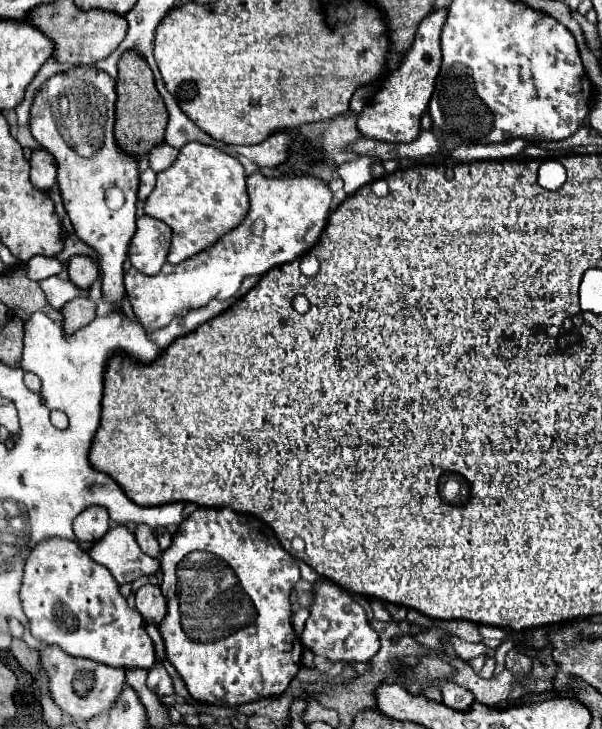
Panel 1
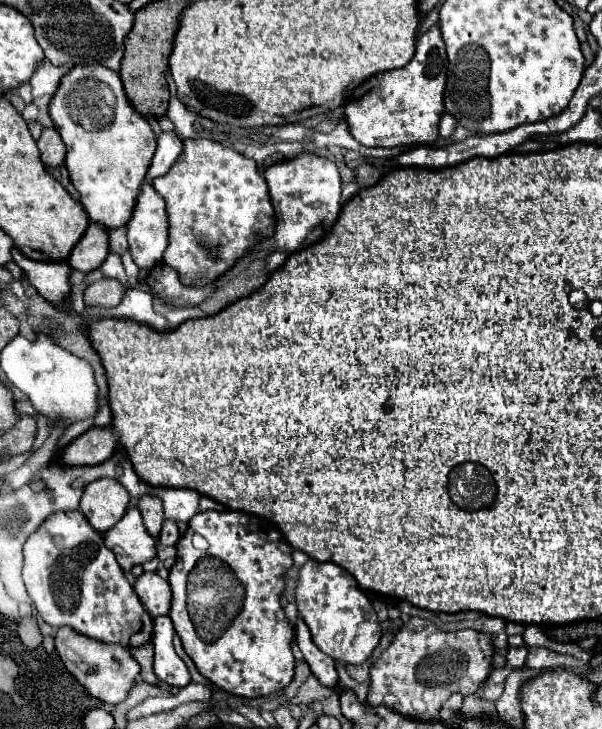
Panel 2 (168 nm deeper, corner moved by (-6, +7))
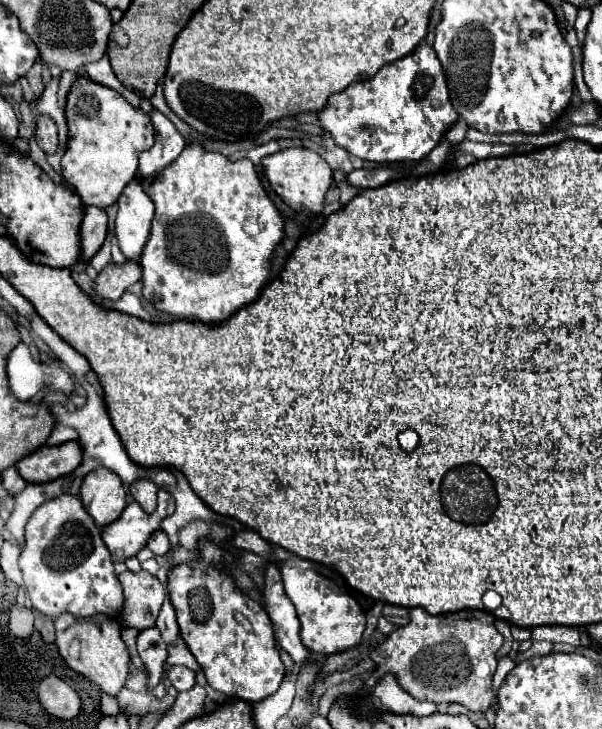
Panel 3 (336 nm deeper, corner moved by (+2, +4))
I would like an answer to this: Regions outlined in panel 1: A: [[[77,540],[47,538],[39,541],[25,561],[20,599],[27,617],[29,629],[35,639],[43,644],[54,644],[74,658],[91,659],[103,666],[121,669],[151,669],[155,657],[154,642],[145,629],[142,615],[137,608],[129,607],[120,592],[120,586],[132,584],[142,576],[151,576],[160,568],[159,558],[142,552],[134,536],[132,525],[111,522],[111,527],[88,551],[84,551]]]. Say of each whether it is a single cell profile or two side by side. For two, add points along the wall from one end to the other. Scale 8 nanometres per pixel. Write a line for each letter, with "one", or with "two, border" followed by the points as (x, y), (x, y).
A: two, border (87, 551), (92, 558), (109, 570), (119, 586)

